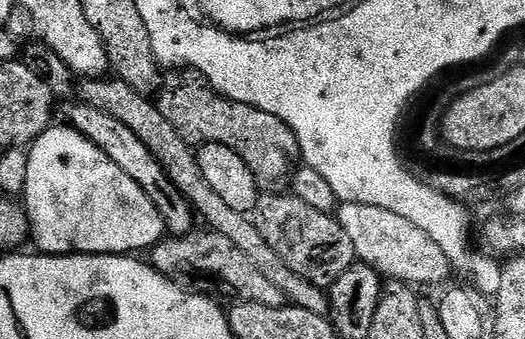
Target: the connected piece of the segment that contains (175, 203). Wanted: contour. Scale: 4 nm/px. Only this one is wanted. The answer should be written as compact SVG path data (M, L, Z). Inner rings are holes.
M81 102L78 105L78 108L70 110L68 123L78 132L82 132L91 142L95 142L95 146L102 148L111 158L111 162L115 162L115 166L119 166L130 178L139 182L139 186L149 196L153 207L157 208L159 214L165 219L165 231L169 236L190 235L195 228L193 225L195 214L189 201L182 196L179 189L169 183L161 170L161 163L153 157L151 150L147 150L147 146L143 146L143 142L139 142L139 138L131 134L127 126L123 126L123 122L115 122L115 118L95 110L90 104Z

